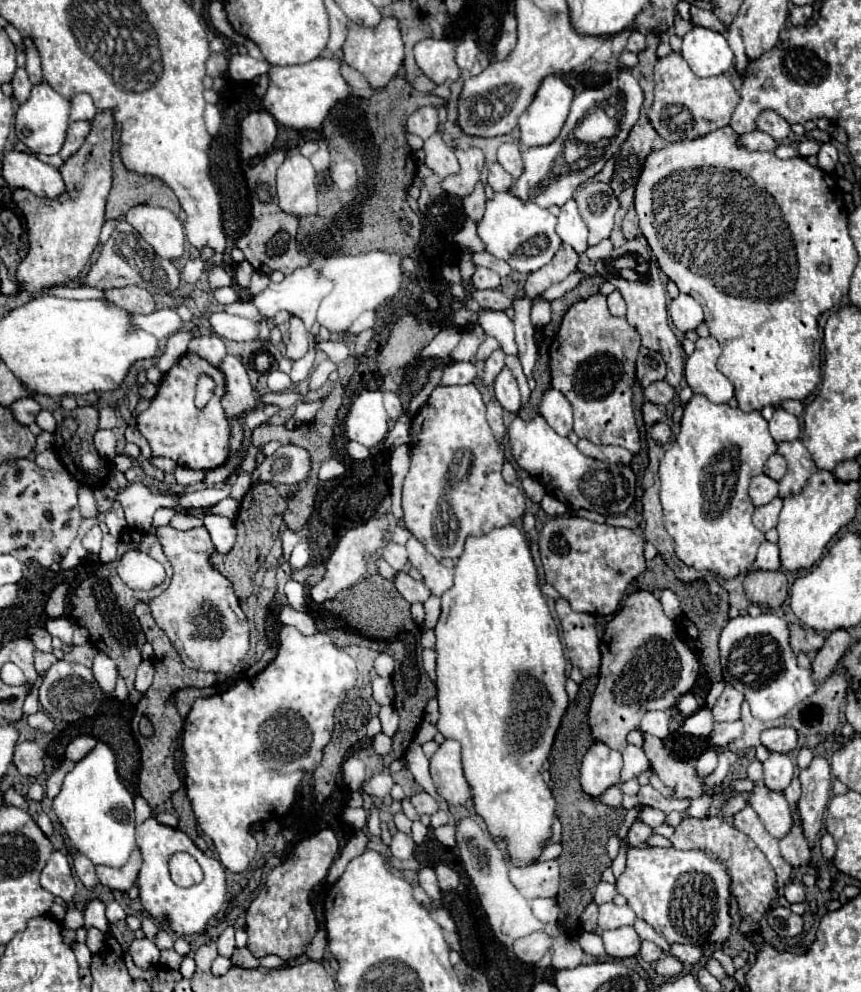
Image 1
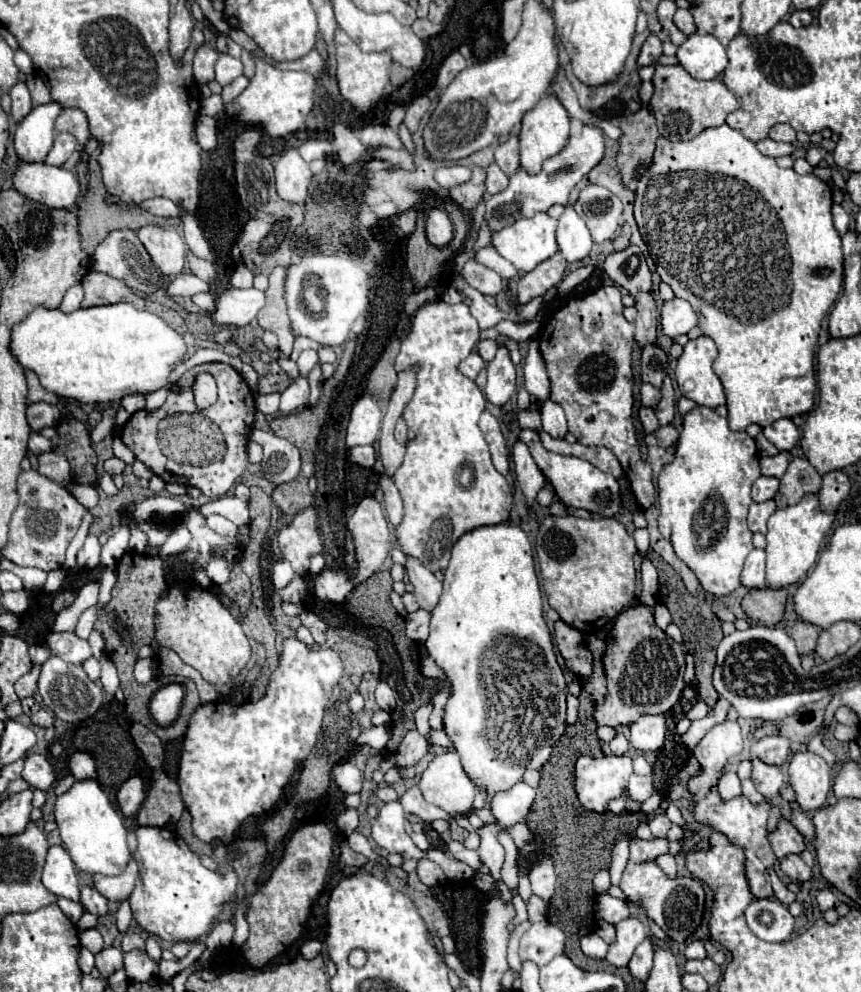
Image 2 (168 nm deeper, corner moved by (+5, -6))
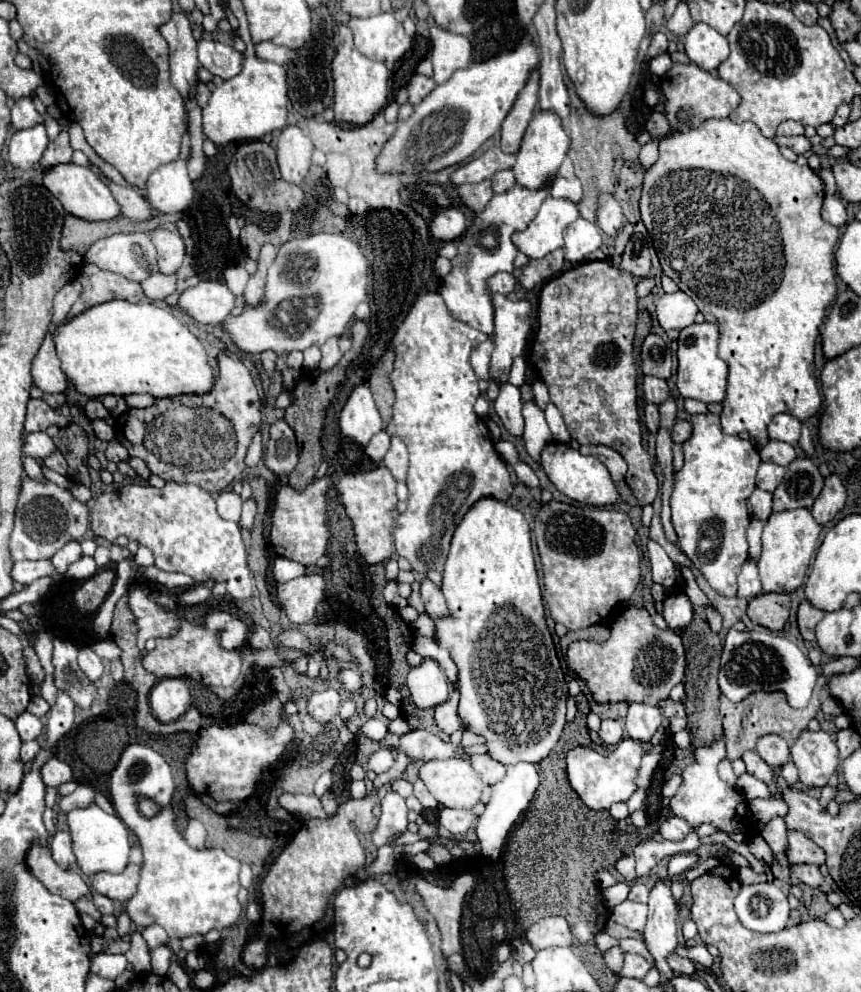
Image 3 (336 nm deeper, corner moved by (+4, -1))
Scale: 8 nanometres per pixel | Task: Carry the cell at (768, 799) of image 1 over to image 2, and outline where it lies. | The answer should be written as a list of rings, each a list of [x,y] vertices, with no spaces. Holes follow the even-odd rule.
[[[781,818],[781,822],[777,822],[777,826],[773,830],[769,830],[767,834],[769,834],[769,844],[777,858],[783,858],[787,854],[799,854],[805,848],[803,836],[785,818]]]

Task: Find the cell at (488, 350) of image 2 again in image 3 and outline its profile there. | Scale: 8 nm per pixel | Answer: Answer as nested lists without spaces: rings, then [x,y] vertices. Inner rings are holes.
[[[514,185],[510,191],[494,195],[486,209],[474,219],[474,225],[466,231],[466,235],[458,239],[458,255],[450,259],[452,271],[442,277],[440,283],[440,295],[454,319],[482,333],[494,333],[494,305],[488,289],[488,279],[498,271],[514,271],[514,257],[518,255],[518,249],[514,249],[512,235],[526,229],[526,225],[536,217],[538,205],[542,205],[546,195],[548,189],[530,191]]]

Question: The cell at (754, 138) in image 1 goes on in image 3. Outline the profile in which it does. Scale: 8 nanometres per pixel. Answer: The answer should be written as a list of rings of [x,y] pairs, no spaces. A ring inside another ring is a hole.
[[[798,135],[798,137],[774,137],[774,141],[776,141],[778,145],[790,147],[790,149],[792,149],[794,153],[798,153],[798,155],[810,151],[810,141],[808,141],[804,135]]]

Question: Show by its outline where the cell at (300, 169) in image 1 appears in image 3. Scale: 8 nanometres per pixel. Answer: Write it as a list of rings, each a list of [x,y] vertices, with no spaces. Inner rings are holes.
[[[286,125],[280,133],[276,153],[282,179],[300,185],[310,169],[310,155],[314,145],[308,135],[298,125]]]

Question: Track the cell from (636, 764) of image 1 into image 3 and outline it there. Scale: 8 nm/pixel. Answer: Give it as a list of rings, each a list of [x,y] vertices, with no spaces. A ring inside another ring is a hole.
[[[604,719],[604,721],[602,721],[602,725],[600,725],[598,735],[600,735],[600,739],[602,739],[602,743],[604,743],[604,745],[612,747],[612,745],[616,745],[616,743],[624,737],[624,731],[622,731],[620,721]]]

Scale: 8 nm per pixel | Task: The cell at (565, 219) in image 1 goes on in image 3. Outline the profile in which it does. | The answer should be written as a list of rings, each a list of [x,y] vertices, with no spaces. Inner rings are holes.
[[[578,219],[564,231],[564,249],[566,249],[566,261],[568,263],[580,263],[586,261],[592,251],[596,251],[602,245],[600,229],[596,223],[590,223],[586,219]]]

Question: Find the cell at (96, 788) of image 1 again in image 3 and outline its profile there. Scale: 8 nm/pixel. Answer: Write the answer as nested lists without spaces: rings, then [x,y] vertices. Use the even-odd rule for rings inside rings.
[[[92,803],[86,809],[72,809],[68,813],[68,825],[74,843],[74,855],[84,875],[94,875],[100,871],[122,873],[130,855],[130,833],[118,815],[108,815],[96,803]]]

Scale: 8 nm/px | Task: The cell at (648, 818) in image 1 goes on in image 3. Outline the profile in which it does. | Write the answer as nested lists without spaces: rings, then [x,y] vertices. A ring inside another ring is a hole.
[[[674,815],[664,819],[664,823],[660,825],[660,835],[668,841],[682,841],[690,831],[692,831],[692,827],[684,819],[674,817]]]

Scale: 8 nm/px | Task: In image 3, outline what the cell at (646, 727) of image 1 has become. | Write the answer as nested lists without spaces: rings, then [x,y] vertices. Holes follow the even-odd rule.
[[[632,703],[626,715],[626,733],[634,741],[646,743],[652,739],[654,731],[662,725],[662,715],[656,707],[644,703]]]

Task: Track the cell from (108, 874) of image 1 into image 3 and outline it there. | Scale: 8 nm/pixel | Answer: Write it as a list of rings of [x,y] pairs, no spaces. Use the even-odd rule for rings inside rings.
[[[128,865],[122,873],[96,873],[90,877],[92,891],[110,897],[112,901],[128,901],[136,893],[136,885],[140,879],[140,867]]]

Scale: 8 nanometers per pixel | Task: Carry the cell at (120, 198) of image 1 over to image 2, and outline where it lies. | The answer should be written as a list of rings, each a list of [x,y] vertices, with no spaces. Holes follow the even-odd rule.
[[[97,148],[91,158],[89,158],[89,190],[85,194],[85,198],[81,200],[79,204],[79,230],[81,230],[81,238],[83,238],[83,250],[93,254],[93,250],[97,248],[97,244],[111,232],[111,230],[123,230],[123,228],[129,228],[129,230],[137,230],[141,226],[147,226],[147,224],[155,224],[155,226],[177,226],[181,220],[179,218],[161,218],[161,216],[153,216],[151,212],[143,210],[141,206],[137,204],[129,204],[129,206],[119,206],[119,204],[109,204],[107,202],[107,188],[103,184],[103,178],[101,178],[101,166],[97,162],[99,158],[99,152],[101,148]]]

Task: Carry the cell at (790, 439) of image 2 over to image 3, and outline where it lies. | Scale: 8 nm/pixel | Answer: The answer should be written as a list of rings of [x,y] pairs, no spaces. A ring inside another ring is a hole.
[[[780,413],[770,421],[768,437],[796,445],[800,439],[800,429],[802,429],[800,419],[796,419],[794,415],[788,415],[788,413]]]

